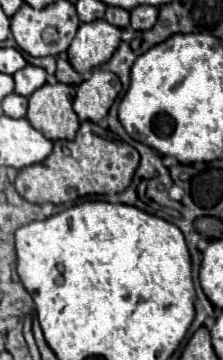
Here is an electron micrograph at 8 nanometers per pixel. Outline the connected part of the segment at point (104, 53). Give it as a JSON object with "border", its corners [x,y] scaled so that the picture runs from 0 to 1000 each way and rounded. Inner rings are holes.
{"border":[[[466,61],[359,67],[323,122],[305,128],[305,167],[341,200],[386,200],[484,172],[538,122],[538,78]]]}

